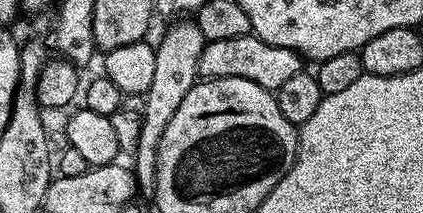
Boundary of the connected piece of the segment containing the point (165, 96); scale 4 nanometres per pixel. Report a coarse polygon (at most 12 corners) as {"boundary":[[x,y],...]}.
{"boundary":[[178,17],[156,43],[132,170],[153,196],[160,137],[199,82],[207,40]]}

